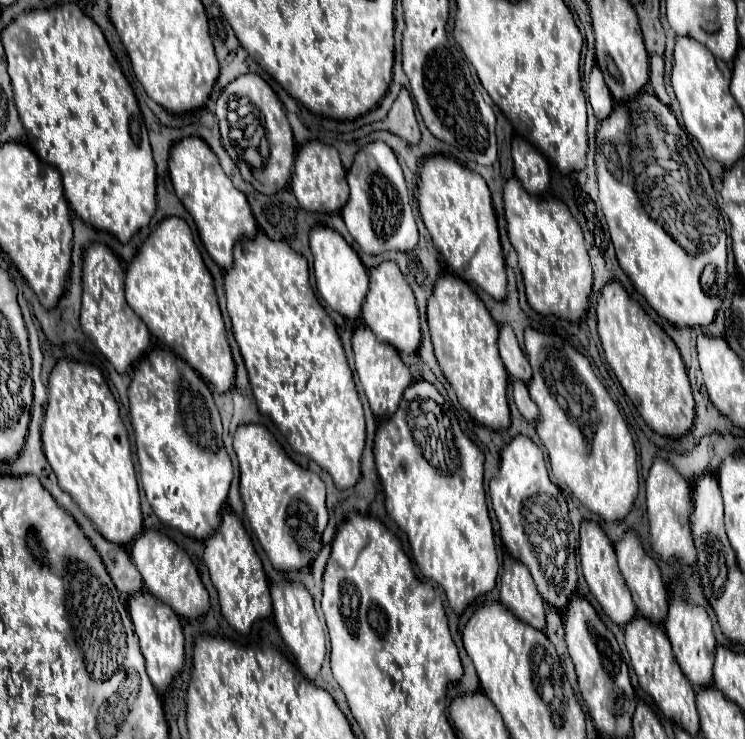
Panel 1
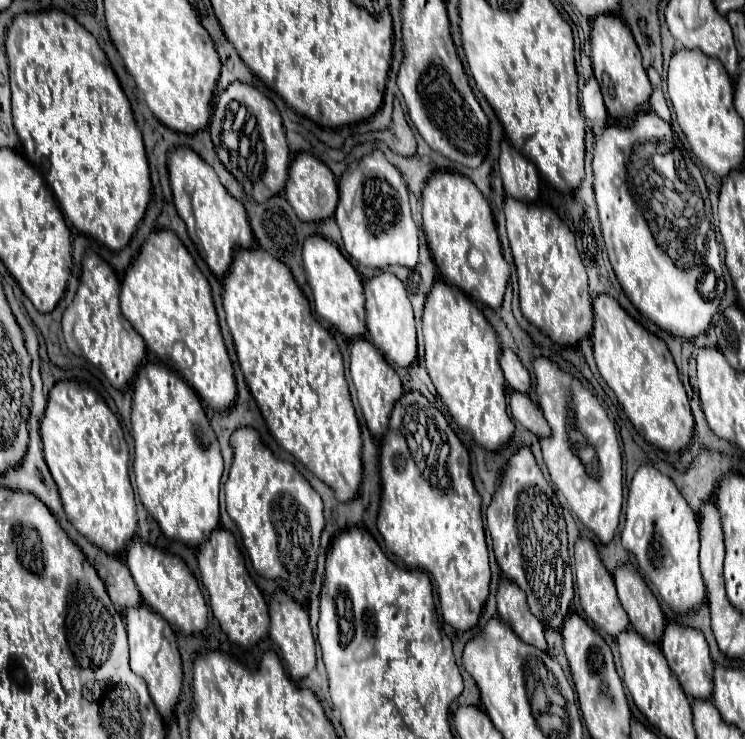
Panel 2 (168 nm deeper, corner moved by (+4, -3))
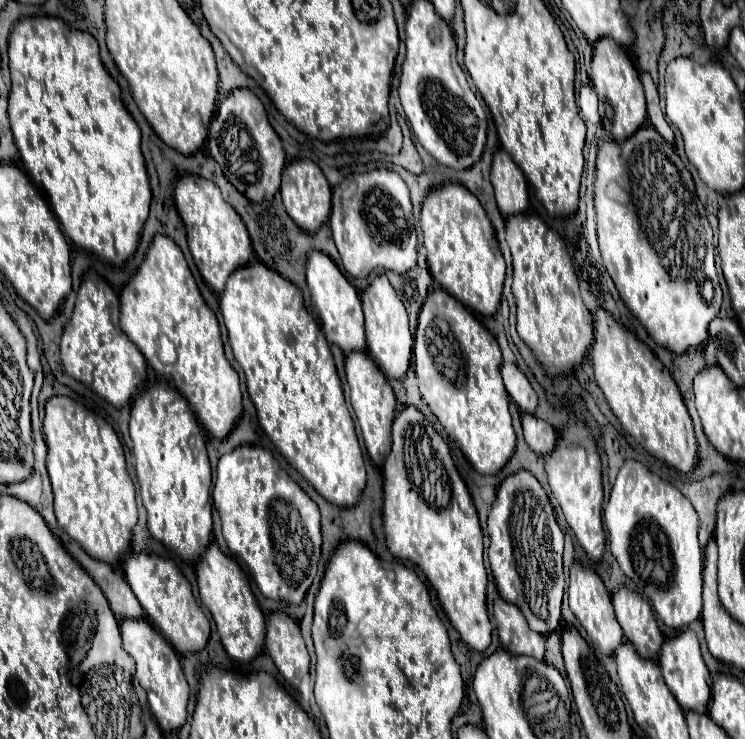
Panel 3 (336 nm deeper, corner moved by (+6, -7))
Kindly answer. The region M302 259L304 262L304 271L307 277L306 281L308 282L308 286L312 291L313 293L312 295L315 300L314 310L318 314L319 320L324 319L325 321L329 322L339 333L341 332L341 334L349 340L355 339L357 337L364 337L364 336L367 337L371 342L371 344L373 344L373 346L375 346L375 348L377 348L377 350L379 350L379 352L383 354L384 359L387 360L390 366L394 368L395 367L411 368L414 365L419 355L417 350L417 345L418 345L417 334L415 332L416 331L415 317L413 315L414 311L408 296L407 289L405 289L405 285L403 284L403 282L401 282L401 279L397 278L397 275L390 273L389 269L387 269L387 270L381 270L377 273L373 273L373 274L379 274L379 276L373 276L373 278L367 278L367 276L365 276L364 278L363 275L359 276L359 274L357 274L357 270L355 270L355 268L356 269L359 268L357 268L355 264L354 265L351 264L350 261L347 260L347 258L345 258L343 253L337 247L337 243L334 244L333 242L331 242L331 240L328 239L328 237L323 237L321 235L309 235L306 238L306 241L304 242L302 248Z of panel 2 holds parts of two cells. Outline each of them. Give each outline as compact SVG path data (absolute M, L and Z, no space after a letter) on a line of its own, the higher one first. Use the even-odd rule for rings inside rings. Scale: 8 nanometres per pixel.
M309 235L303 244L302 259L306 281L314 297L314 310L319 320L324 319L347 339L366 335L364 276L357 274L357 266L351 264L328 237Z
M389 269L373 274L379 274L379 276L373 276L373 278L365 276L363 278L366 315L365 337L383 354L390 366L411 368L419 353L414 311L407 289L401 279L390 273Z

